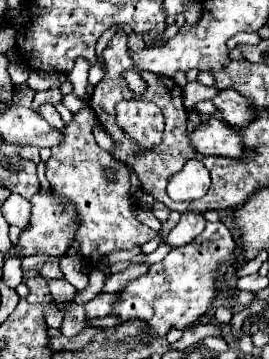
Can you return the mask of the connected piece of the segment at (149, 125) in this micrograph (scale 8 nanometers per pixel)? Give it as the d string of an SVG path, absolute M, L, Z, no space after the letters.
M124 100L116 104L116 116L116 124L144 151L150 151L162 142L164 117L156 104L148 100Z

